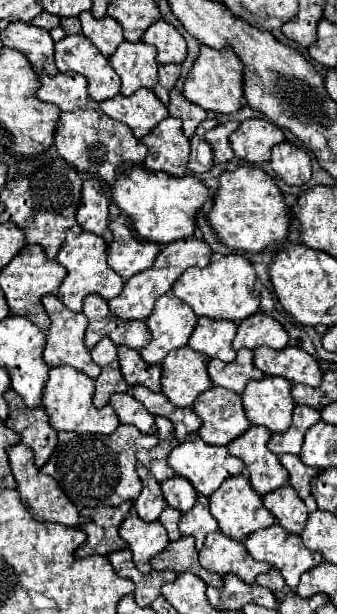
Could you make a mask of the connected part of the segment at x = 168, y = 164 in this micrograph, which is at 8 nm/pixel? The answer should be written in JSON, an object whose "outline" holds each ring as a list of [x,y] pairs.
{"outline":[[[168,117],[140,139],[148,147],[144,165],[150,171],[164,171],[172,177],[186,175],[190,141],[182,133],[182,121]]]}

